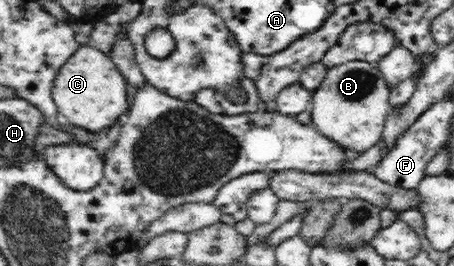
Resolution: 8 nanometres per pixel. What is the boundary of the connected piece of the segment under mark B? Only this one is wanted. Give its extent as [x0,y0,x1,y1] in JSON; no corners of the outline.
[311,61,392,154]

